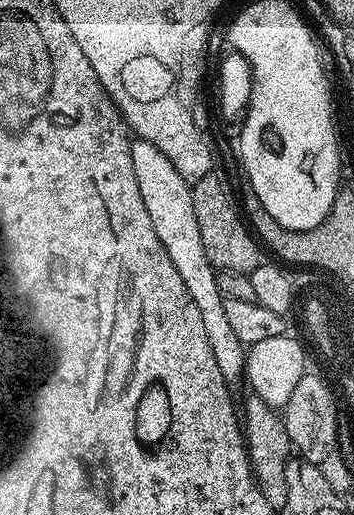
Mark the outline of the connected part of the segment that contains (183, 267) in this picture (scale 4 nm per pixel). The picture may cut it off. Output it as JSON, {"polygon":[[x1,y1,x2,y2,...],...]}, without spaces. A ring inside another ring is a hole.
{"polygon":[[140,140,131,141,131,164,135,184,139,184,139,196,143,196,143,208,147,208,147,216,151,216,151,225,155,228,155,236,159,236,159,244,167,248,167,256,171,256,171,264,175,264,183,284,187,284,187,292,191,292,191,300,195,300,195,308,199,308,199,317,203,320,203,329,207,331,207,340,211,344,211,353,215,356,215,364,219,364,219,372,223,372,223,380,231,388,237,388,245,378,246,346,231,329,227,320,227,311,223,304,225,297,219,292,217,271,211,260,207,260,207,252,203,249,203,236,199,236,199,220,195,216,193,191,190,183,175,172,175,166,155,144]]}

